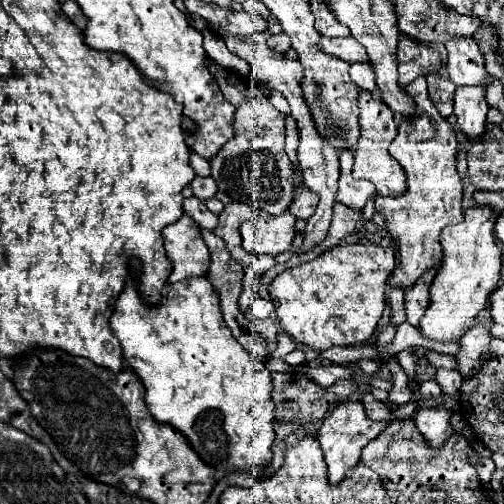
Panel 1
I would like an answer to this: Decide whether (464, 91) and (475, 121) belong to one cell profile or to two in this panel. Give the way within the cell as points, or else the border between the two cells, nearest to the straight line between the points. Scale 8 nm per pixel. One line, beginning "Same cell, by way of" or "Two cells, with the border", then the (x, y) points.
Same cell, by way of (462, 102)

